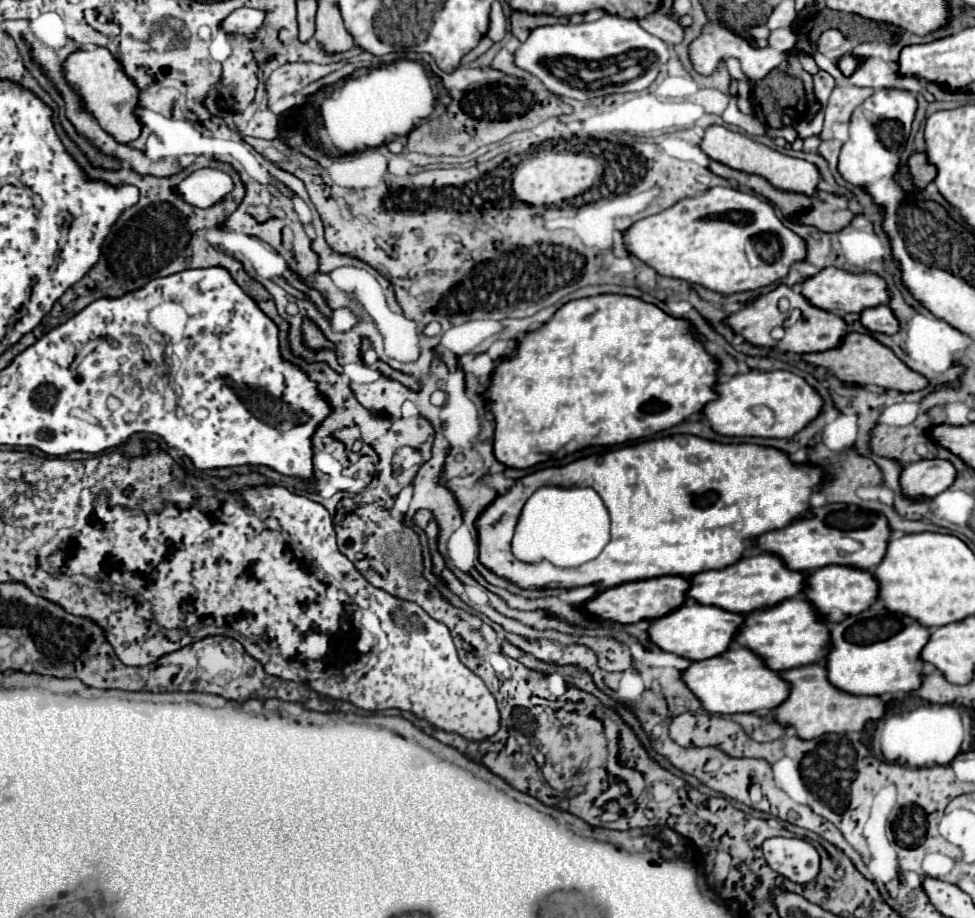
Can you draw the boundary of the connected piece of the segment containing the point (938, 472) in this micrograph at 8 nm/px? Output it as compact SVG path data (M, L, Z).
M942 458L908 464L900 476L904 494L924 496L924 498L938 496L940 492L950 488L954 480L956 480L956 468L952 466L952 462Z

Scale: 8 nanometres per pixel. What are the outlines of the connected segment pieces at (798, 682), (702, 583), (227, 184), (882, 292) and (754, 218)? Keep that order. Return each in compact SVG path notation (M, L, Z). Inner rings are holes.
M824 662L786 670L782 672L782 678L788 680L792 692L788 700L774 710L774 716L780 724L794 726L802 740L812 740L830 732L836 732L836 734L860 732L866 728L868 720L876 722L886 712L886 702L880 696L854 696L838 690L828 680L828 670Z
M752 554L724 570L708 570L690 578L688 596L700 604L710 604L724 608L728 612L748 614L748 610L760 610L760 606L776 606L784 598L794 598L804 592L804 582L808 576L798 570L790 570L782 558L776 554Z
M202 168L186 176L178 186L174 186L174 192L194 208L210 208L222 202L224 196L232 192L232 186L234 182L230 174L214 168Z
M824 268L816 276L808 278L802 284L802 294L818 308L830 310L836 314L848 314L848 312L862 312L866 308L876 308L880 304L888 304L892 294L884 282L874 272L862 272L862 274L850 274L842 268Z
M720 186L710 188L702 196L680 200L672 208L636 222L626 232L624 242L634 256L638 256L642 262L652 266L658 274L668 276L668 278L680 278L690 284L700 284L704 288L710 288L710 290L722 292L722 294L734 294L734 292L746 292L746 290L770 286L770 284L786 278L790 268L796 262L802 262L804 254L806 254L804 238L800 238L796 232L792 232L790 228L786 228L780 222L780 218L774 212L774 206L768 200L764 200L756 194L740 192L734 188L720 188ZM754 236L756 236L758 266L750 266L748 256L746 256L746 242Z

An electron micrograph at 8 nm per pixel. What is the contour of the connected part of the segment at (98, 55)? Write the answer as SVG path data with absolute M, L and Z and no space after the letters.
M108 48L76 50L64 62L64 74L66 74L66 80L82 96L86 110L92 112L100 122L100 126L106 132L110 132L118 142L128 144L140 136L142 124L140 124L140 118L136 116L140 88L136 86L136 82L132 82L132 78L128 78L128 74L124 74L120 60L114 58Z

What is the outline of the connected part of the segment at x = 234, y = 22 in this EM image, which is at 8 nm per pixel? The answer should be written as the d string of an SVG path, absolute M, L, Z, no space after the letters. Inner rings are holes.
M240 8L236 12L232 12L222 24L222 32L236 32L236 34L246 34L252 36L264 20L264 12L260 10L252 10L252 8Z

